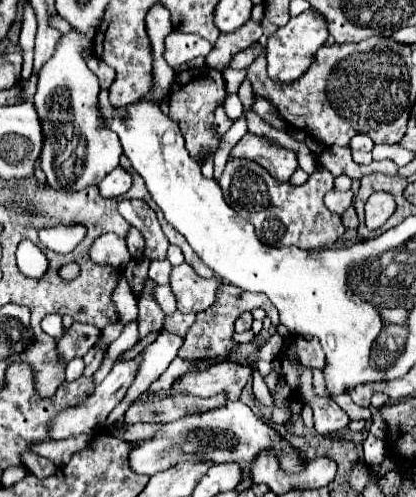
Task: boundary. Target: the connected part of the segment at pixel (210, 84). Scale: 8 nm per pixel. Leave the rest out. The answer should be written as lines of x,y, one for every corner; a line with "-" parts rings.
191,68
177,74
177,80
171,88
171,100
169,100
169,118
175,120
181,126
185,148
189,154
195,156
213,156
221,144
221,136
213,128
213,112
219,102
225,98
225,80
219,70
213,68

